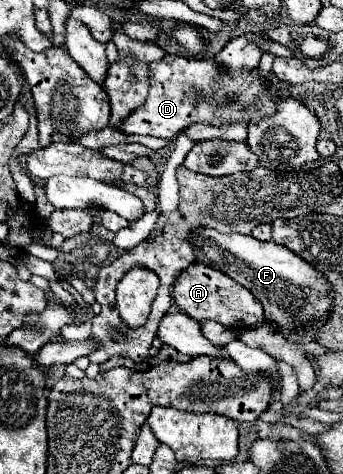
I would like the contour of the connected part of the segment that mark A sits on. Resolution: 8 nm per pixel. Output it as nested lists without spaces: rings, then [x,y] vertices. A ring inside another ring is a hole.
[[[191,263],[187,269],[179,273],[173,285],[173,299],[183,313],[187,313],[191,319],[199,323],[217,321],[229,329],[245,329],[265,321],[263,307],[249,289],[241,287],[237,281],[229,279],[225,273],[201,263]]]

